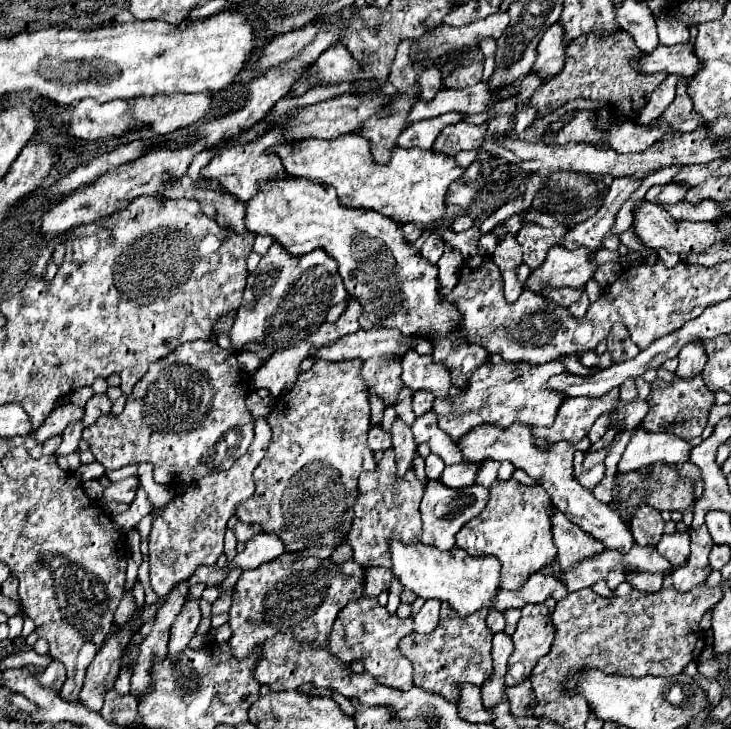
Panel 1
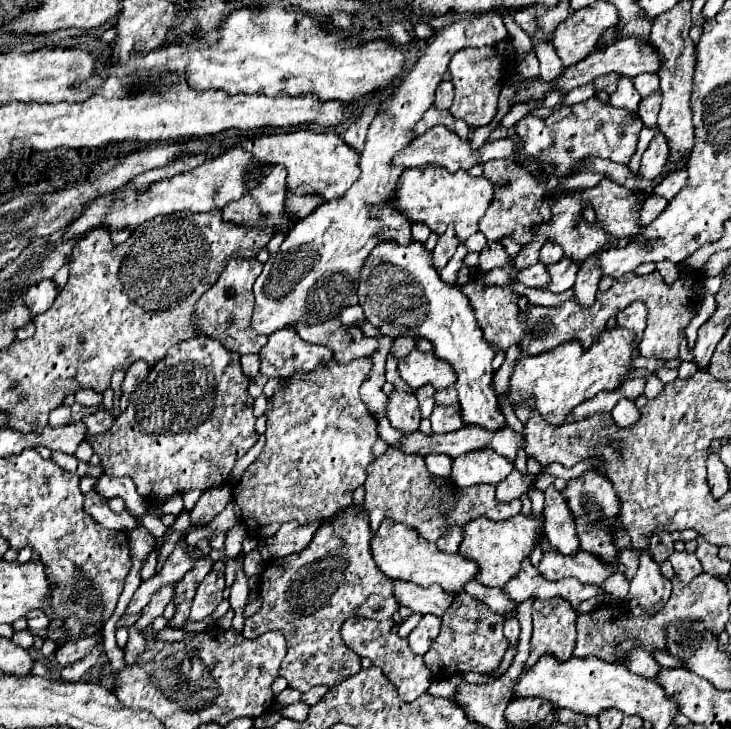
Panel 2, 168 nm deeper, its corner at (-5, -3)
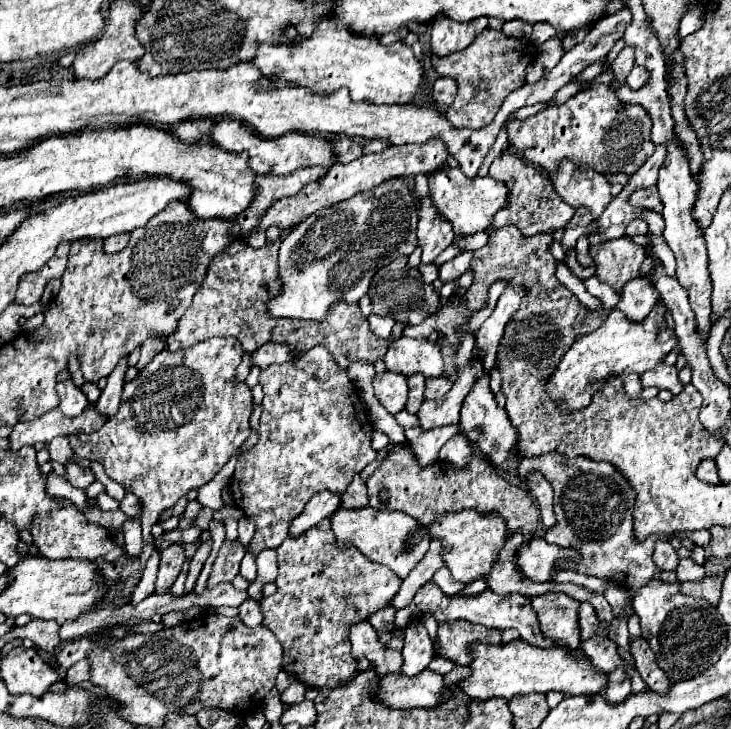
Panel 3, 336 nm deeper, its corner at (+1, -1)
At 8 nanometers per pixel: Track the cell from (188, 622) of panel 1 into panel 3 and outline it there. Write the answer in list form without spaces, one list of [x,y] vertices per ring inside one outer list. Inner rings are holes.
[[[224,542],[218,552],[218,558],[212,564],[212,574],[208,576],[206,588],[214,588],[220,582],[232,582],[232,578],[238,574],[238,566],[244,552],[246,548],[240,542]]]

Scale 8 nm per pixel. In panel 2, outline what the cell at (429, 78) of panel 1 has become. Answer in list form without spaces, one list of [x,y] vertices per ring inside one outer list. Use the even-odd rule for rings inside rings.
[[[450,80],[440,82],[440,86],[436,88],[436,102],[434,102],[434,106],[440,108],[440,110],[450,108],[452,98],[454,98],[454,84]]]

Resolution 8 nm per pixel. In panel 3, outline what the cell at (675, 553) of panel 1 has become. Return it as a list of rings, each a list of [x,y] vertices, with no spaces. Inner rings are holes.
[[[682,558],[682,560],[678,562],[676,574],[678,574],[678,582],[682,582],[682,580],[696,582],[696,580],[700,580],[700,578],[704,578],[704,576],[706,576],[704,566],[696,564],[692,558]]]

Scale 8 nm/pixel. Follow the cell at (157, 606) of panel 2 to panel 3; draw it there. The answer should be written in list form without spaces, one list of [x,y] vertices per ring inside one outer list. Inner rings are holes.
[[[172,544],[172,546],[162,550],[162,562],[160,562],[160,568],[158,568],[156,590],[154,590],[158,596],[170,592],[174,580],[182,572],[184,560],[186,560],[186,556],[182,552],[182,544]]]

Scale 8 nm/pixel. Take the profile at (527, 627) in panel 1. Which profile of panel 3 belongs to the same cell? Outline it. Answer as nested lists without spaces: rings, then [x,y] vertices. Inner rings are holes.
[[[550,592],[544,596],[534,596],[532,608],[538,614],[542,636],[558,640],[570,650],[576,650],[580,646],[580,628],[576,614],[578,600],[562,592]]]

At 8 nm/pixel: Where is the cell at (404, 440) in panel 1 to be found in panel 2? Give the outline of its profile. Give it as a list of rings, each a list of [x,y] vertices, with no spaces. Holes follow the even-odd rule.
[[[394,390],[388,396],[388,406],[386,406],[386,416],[390,424],[398,430],[412,432],[420,424],[420,410],[418,410],[418,400],[414,392],[410,390]]]

